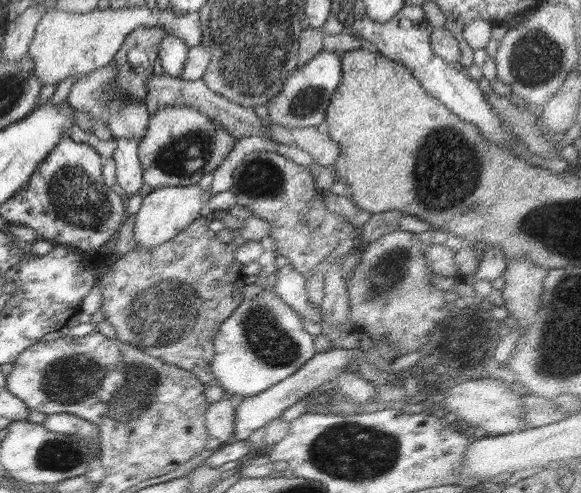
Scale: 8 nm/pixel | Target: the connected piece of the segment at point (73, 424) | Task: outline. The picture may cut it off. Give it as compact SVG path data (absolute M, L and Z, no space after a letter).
M55 412L54 414L46 414L46 418L42 423L48 431L61 433L62 435L78 435L78 437L90 437L94 441L94 445L99 445L99 433L97 425L93 425L91 421L69 415L67 412Z

